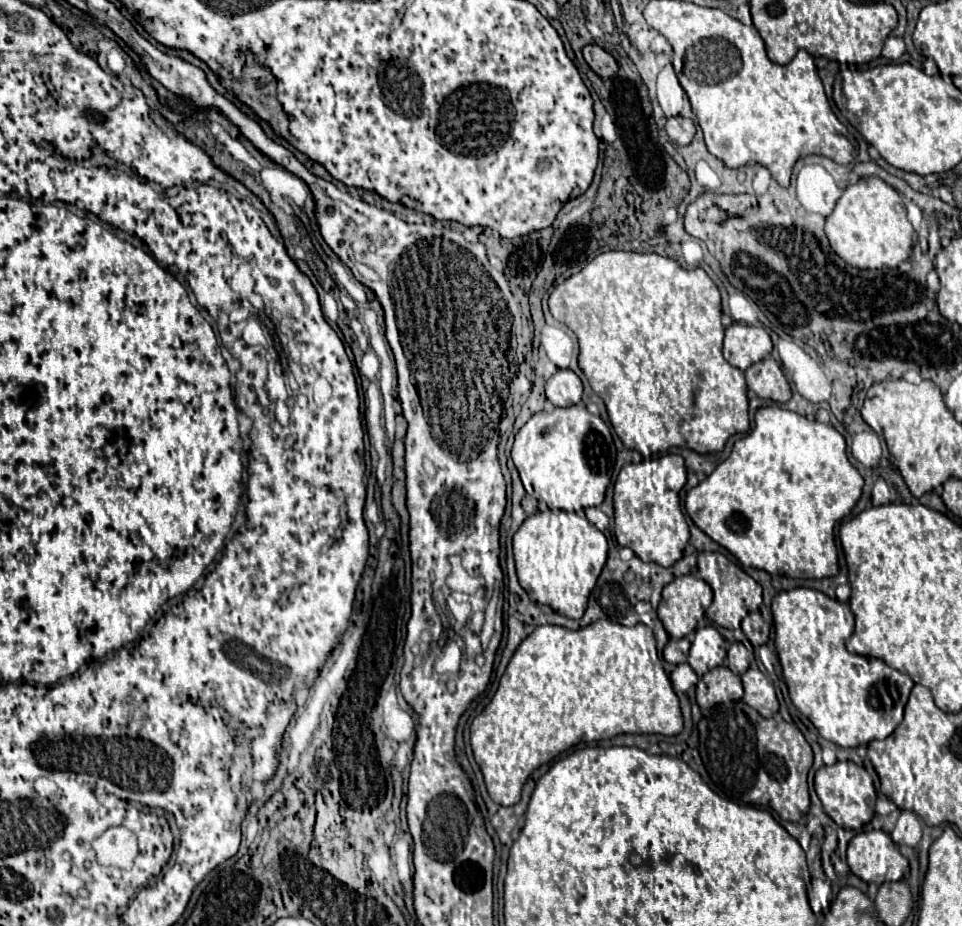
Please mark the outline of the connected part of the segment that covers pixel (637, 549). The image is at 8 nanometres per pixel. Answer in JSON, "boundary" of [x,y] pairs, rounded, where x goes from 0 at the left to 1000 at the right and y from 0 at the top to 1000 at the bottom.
{"boundary":[[[707,491],[649,502],[638,522],[638,576],[644,591],[655,591],[667,606],[680,606],[688,612],[701,610],[717,582],[705,535],[713,519],[713,504]]]}

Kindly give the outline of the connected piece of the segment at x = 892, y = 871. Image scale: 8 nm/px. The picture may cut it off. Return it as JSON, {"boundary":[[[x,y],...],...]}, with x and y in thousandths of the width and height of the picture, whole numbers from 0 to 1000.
{"boundary":[[[896,897],[881,910],[881,936],[900,954],[917,956],[944,947],[944,928],[919,897]]]}

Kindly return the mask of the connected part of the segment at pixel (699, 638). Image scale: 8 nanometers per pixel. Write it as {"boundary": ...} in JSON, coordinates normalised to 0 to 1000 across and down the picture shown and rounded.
{"boundary":[[[740,675],[726,679],[715,705],[715,718],[721,722],[721,727],[730,731],[742,720],[748,720],[753,712],[755,712],[755,692],[751,690],[751,686]]]}

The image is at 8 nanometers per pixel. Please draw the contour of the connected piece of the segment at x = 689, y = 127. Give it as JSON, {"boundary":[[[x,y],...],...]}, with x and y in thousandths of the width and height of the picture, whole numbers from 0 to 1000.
{"boundary":[[[696,126],[692,131],[692,144],[696,148],[696,152],[705,154],[705,157],[715,157],[723,144],[721,139],[721,131],[713,129],[713,126]]]}

